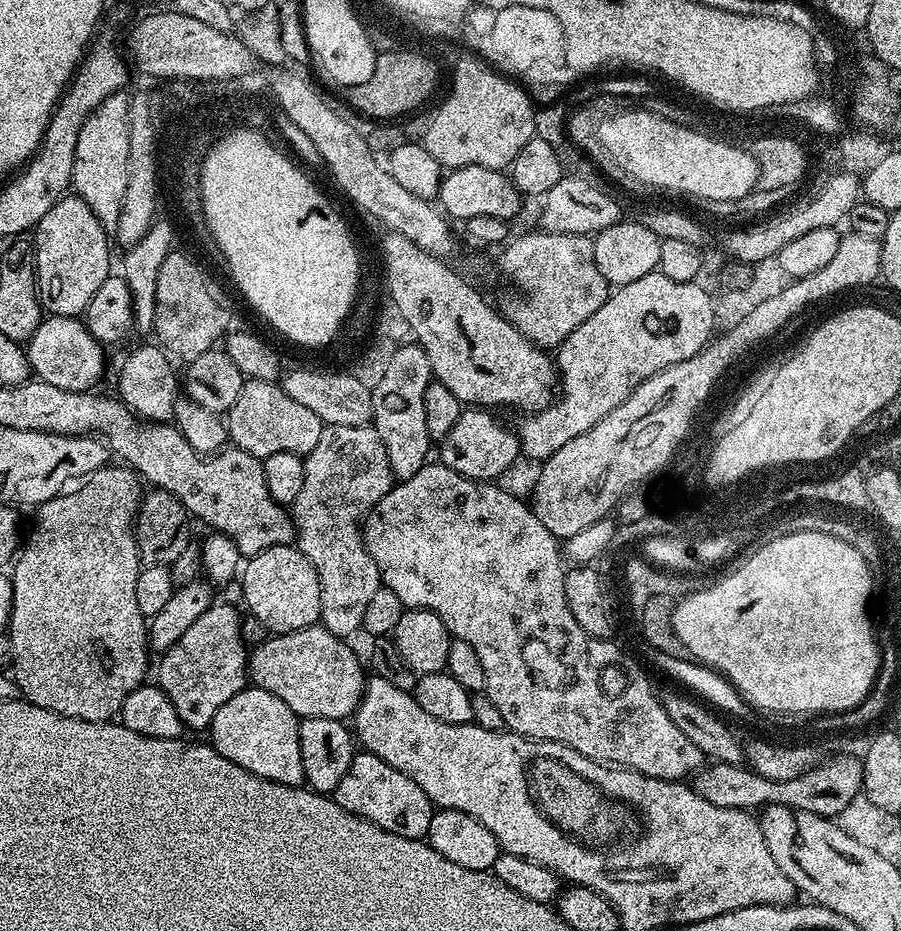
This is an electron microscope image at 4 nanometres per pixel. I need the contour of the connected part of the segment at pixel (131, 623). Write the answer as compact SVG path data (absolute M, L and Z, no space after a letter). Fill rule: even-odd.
M105 466L93 472L79 486L55 496L53 500L47 500L35 509L36 521L32 524L32 533L27 533L18 555L10 568L12 578L12 617L8 619L6 635L12 640L14 646L14 658L11 671L20 688L20 695L29 704L37 704L51 712L57 712L70 718L79 720L103 720L111 721L119 713L120 707L126 702L126 698L145 683L148 672L148 656L150 657L150 645L148 643L149 621L138 610L138 598L134 598L132 584L138 584L138 574L142 567L140 551L136 545L134 525L136 513L140 510L140 497L142 495L142 480L137 473L127 466L112 468Z

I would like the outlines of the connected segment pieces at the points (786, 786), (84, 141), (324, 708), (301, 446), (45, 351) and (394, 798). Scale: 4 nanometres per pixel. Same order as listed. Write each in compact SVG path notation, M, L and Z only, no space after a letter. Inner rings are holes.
M856 754L834 760L827 766L818 766L817 772L812 772L811 776L802 774L798 778L790 778L790 782L767 780L747 767L734 764L716 762L708 767L694 776L696 792L699 796L704 796L706 802L714 802L723 808L741 810L760 810L769 804L783 804L785 808L813 812L815 816L829 818L835 818L842 810L846 810L846 806L850 806L855 796L861 795L864 773L861 757Z
M117 94L106 98L106 102L102 102L102 106L98 106L94 114L90 114L90 118L86 118L82 134L78 134L71 187L75 195L82 197L94 210L110 234L116 231L122 210L122 198L126 194L131 129L129 97Z
M322 626L282 632L250 652L248 675L255 687L282 698L297 718L334 718L347 721L364 696L366 675L347 639L330 634Z
M245 379L242 390L234 402L234 406L226 413L226 427L231 443L251 456L265 457L270 454L282 454L283 452L298 452L306 454L318 446L318 438L322 438L322 430L326 427L318 414L314 414L307 406L296 402L286 390L271 380Z
M53 316L41 319L38 330L27 341L28 365L39 379L50 386L58 386L71 392L87 392L95 389L104 372L105 349L90 334L83 319L74 316Z
M357 751L350 762L350 770L342 774L342 782L338 782L334 799L342 810L355 816L374 822L382 830L390 830L402 838L424 840L430 830L430 818L434 811L432 799L414 782L414 778L406 778L402 770L390 766L390 762L382 762L373 752Z

